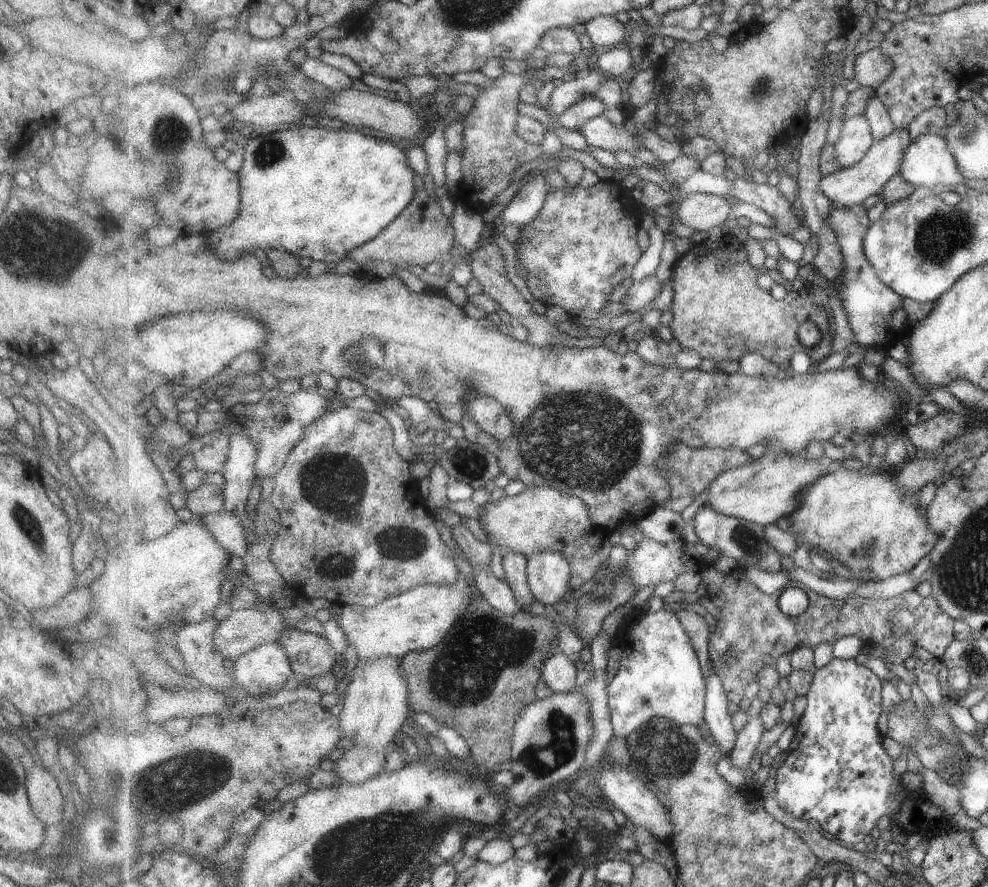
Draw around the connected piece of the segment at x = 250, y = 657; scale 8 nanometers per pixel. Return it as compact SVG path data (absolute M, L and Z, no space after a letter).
M272 643L243 655L233 667L234 678L248 694L272 696L296 675L288 650Z

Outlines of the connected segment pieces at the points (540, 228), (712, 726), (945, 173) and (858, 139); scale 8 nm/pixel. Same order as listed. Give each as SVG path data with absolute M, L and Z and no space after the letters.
M603 179L592 186L552 188L548 192L546 206L536 222L528 224L526 230L521 230L522 241L517 246L517 256L527 267L525 275L527 284L534 297L546 306L560 305L571 318L578 317L599 319L607 314L602 313L610 292L632 276L636 264L644 256L638 244L638 232L641 229L641 219L645 210L640 202L636 202L624 188L622 181Z
M712 662L712 672L707 677L707 712L705 715L707 730L711 731L716 742L722 746L726 753L733 753L739 740L739 734L732 722L732 710L730 710L730 698L726 692L726 686L722 682L722 676L716 670L716 664Z
M926 134L914 140L906 152L900 174L918 187L958 187L968 182L947 138L938 134Z
M866 112L862 116L850 118L845 124L840 142L836 145L836 154L838 154L838 160L842 162L842 168L856 167L877 141L872 122L866 116Z

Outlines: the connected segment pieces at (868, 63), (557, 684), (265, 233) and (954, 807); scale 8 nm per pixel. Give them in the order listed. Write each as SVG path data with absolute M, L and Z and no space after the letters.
M878 47L860 55L855 66L857 80L863 86L878 89L894 72L894 62Z
M563 652L548 660L544 668L545 682L555 693L571 694L578 688L578 666Z
M302 126L301 128L293 128L292 130L273 132L269 135L253 135L246 150L245 166L238 173L243 193L243 210L234 224L224 226L224 228L220 228L210 234L212 236L210 248L220 258L224 258L224 260L238 260L244 254L254 254L260 248L267 253L273 253L273 251L290 252L298 257L308 257L312 260L337 265L342 260L349 258L356 248L360 248L360 246L364 246L364 244L378 238L383 231L386 231L386 228L389 228L398 219L398 216L402 216L402 212L405 212L410 204L414 204L414 198L416 198L416 190L418 190L416 187L416 174L414 174L415 171L408 164L409 145L385 139L364 129L359 128L353 132L319 128L316 126L312 128Z
M926 767L922 776L924 778L923 790L934 804L944 809L950 817L956 817L963 811L961 794L953 785L950 785L934 770Z

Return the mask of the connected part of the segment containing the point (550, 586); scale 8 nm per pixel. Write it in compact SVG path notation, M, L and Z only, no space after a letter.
M544 550L536 554L530 558L527 572L535 598L543 604L558 605L572 592L571 558L562 552Z

